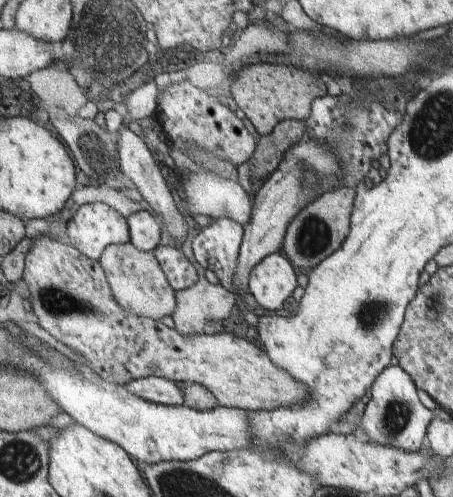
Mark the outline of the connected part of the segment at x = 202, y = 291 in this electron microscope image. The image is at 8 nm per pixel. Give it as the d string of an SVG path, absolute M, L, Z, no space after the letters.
M198 266L200 280L192 287L176 291L177 306L171 315L181 336L201 334L203 322L229 318L238 296L223 284L211 284L204 274L204 266Z

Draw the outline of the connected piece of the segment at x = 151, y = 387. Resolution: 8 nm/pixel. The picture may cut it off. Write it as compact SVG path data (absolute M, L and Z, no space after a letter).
M153 375L134 380L127 388L145 400L164 405L185 405L184 389L174 380Z

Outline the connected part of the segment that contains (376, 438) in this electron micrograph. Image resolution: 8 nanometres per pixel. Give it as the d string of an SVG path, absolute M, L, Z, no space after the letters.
M391 365L383 369L378 380L370 388L372 397L366 405L361 425L369 441L380 445L389 445L406 451L416 451L425 436L425 428L429 428L433 420L433 412L429 412L417 398L413 379L399 365Z

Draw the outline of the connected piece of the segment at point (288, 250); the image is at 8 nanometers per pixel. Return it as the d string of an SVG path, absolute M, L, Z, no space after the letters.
M348 184L329 191L307 205L291 223L284 242L284 252L297 270L313 270L337 252L349 236L357 188Z

